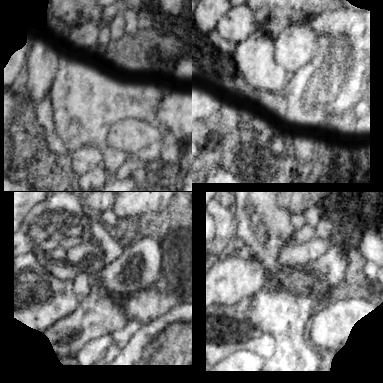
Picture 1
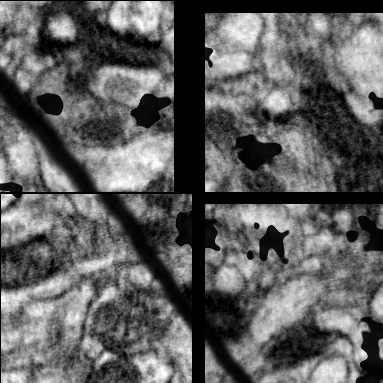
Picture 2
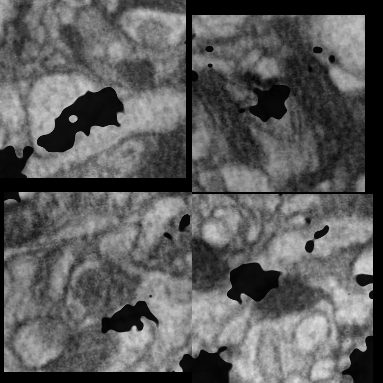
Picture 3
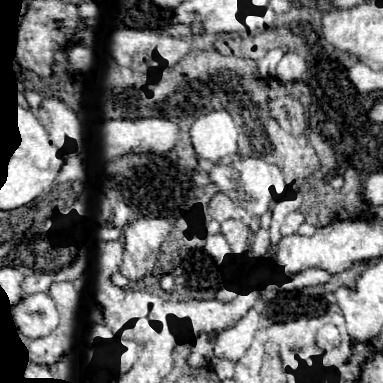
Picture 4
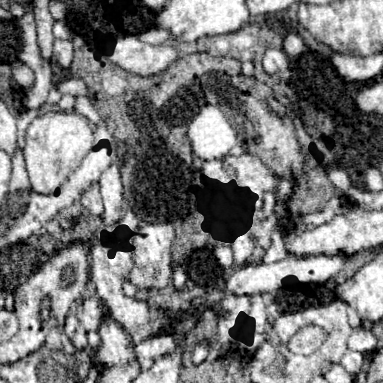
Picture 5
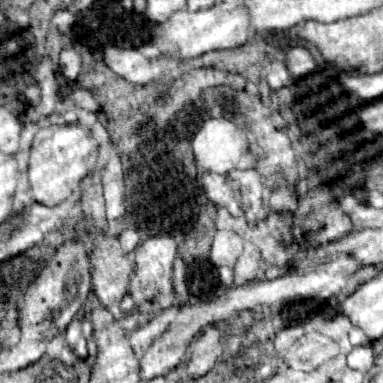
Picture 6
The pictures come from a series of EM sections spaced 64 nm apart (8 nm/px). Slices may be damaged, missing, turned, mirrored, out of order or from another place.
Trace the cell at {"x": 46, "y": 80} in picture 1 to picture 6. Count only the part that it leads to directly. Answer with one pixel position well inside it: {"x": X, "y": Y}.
{"x": 3, "y": 124}

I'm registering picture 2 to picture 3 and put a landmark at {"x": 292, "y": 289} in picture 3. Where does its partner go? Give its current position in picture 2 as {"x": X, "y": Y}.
{"x": 309, "y": 332}

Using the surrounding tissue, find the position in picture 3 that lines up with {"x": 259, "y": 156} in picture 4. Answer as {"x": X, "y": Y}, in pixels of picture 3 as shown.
{"x": 240, "y": 158}

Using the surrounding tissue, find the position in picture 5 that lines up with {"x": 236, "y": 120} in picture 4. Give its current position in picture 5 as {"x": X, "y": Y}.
{"x": 226, "y": 119}

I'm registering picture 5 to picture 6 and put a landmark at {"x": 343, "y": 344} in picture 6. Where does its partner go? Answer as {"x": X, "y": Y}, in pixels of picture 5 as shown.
{"x": 342, "y": 327}

